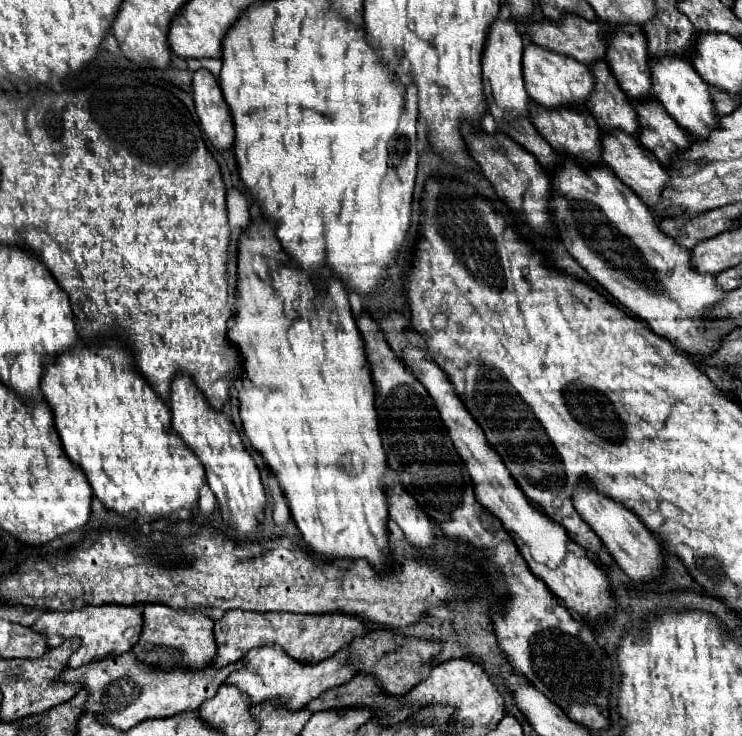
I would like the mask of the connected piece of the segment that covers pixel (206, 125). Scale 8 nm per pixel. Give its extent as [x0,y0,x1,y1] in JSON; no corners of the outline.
[193,68,235,152]

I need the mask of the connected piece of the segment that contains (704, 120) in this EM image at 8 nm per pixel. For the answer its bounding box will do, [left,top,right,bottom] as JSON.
[653,60,721,140]

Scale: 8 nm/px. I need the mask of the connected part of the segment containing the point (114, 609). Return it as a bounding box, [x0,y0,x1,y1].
[31,604,141,668]

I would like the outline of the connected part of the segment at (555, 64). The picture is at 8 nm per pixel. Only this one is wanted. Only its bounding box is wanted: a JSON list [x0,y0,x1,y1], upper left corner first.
[523,44,595,108]

